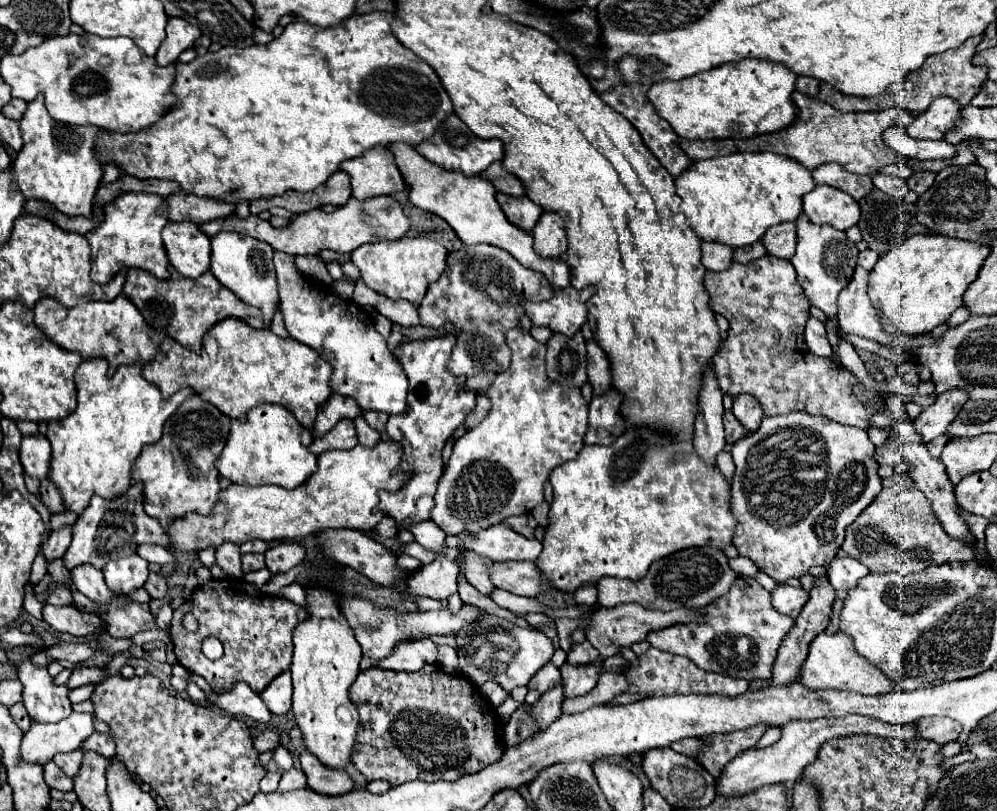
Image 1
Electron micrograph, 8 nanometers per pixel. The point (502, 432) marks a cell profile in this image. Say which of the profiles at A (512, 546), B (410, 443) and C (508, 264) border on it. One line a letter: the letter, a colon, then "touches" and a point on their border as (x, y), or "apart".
A: touches (486, 527)
B: touches (435, 491)
C: touches (509, 349)

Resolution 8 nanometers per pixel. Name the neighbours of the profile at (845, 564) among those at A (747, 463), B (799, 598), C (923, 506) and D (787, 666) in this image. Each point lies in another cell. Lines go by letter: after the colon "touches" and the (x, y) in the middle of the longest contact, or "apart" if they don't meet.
A: touches (832, 558)
B: apart
C: touches (856, 559)
D: touches (831, 583)

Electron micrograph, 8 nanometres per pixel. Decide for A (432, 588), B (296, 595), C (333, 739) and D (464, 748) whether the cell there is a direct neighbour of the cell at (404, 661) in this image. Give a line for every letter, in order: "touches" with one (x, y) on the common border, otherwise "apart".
A: apart
B: apart
C: apart
D: touches (404, 670)

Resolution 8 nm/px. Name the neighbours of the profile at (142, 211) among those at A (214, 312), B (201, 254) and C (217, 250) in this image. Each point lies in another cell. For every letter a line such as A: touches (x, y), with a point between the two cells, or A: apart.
A: touches (150, 273)
B: touches (163, 243)
C: apart

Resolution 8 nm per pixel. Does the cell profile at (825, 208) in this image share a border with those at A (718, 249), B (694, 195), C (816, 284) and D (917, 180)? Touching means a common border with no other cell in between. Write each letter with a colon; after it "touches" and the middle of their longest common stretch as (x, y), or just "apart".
A: apart
B: touches (804, 195)
C: touches (822, 225)
D: apart

